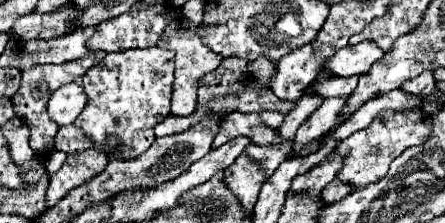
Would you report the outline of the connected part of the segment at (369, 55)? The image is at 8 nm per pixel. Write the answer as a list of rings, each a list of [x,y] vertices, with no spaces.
[[[361,42],[357,46],[345,46],[337,50],[323,66],[331,76],[361,76],[383,56],[383,50],[375,42]]]

